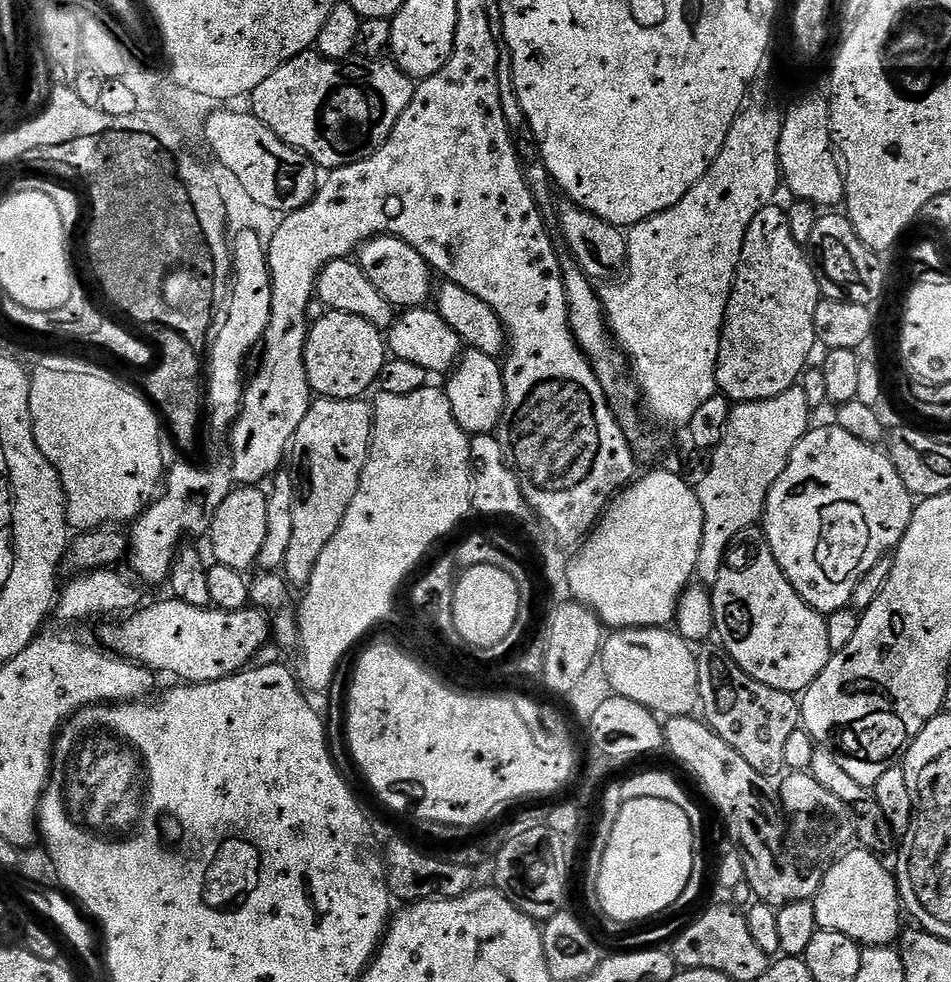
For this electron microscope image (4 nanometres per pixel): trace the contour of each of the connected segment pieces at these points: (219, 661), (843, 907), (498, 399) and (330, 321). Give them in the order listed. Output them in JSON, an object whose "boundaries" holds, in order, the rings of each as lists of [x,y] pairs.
{"boundaries":[[[[175,598],[167,599],[157,604],[145,603],[125,615],[121,624],[110,625],[103,643],[133,664],[151,668],[156,674],[169,672],[186,684],[209,684],[243,672],[255,661],[252,659],[260,647],[269,643],[268,617],[255,607],[224,612],[221,608],[198,608]]],[[[856,846],[844,853],[840,859],[827,865],[824,881],[818,894],[812,900],[814,914],[818,914],[818,926],[826,930],[838,930],[838,934],[846,934],[846,938],[854,938],[854,942],[870,948],[892,946],[902,935],[900,928],[900,912],[902,916],[902,901],[900,889],[896,886],[895,875],[884,869],[881,857],[875,852],[869,852],[863,847]]],[[[468,348],[447,377],[446,391],[454,422],[469,437],[495,433],[504,409],[504,369],[495,356],[487,356]]],[[[325,311],[322,318],[311,321],[308,329],[308,341],[304,347],[306,378],[313,393],[326,400],[359,400],[381,379],[386,363],[386,336],[366,318],[358,318],[349,312]]]]}

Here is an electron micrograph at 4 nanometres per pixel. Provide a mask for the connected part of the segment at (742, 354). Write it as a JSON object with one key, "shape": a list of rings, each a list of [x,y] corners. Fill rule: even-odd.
{"shape":[[[776,207],[758,210],[746,230],[736,285],[720,332],[716,387],[732,402],[758,403],[776,398],[782,389],[780,360],[790,359],[792,352],[818,348],[814,310],[818,310],[822,297],[816,270],[809,253],[790,234],[787,211]]]}

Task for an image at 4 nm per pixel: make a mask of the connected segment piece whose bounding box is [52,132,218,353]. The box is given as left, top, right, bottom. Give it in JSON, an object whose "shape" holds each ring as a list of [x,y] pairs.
{"shape":[[[106,132],[92,137],[76,137],[72,142],[76,145],[76,148],[66,148],[61,143],[57,144],[56,146],[52,146],[52,162],[68,163],[73,167],[75,175],[79,177],[79,179],[84,179],[84,184],[86,187],[88,187],[88,196],[90,199],[92,199],[92,229],[90,229],[88,232],[88,260],[90,263],[92,263],[92,272],[94,275],[96,275],[96,280],[98,283],[100,283],[100,288],[102,291],[104,291],[105,298],[108,299],[109,302],[112,303],[118,311],[125,312],[125,314],[128,315],[130,319],[137,320],[137,322],[140,324],[169,328],[178,334],[182,334],[182,338],[186,338],[186,342],[190,342],[190,346],[193,350],[195,350],[195,352],[203,353],[205,349],[209,347],[210,337],[214,332],[214,320],[212,324],[212,307],[216,308],[218,304],[214,296],[215,268],[214,262],[211,258],[211,252],[207,248],[207,243],[204,240],[202,229],[198,224],[198,217],[196,214],[194,214],[194,205],[192,202],[190,202],[190,196],[187,194],[186,188],[182,184],[182,178],[179,177],[179,172],[176,169],[175,158],[172,156],[170,150],[166,150],[165,146],[162,146],[162,143],[158,142],[157,139],[151,137],[150,135],[144,133]]]}

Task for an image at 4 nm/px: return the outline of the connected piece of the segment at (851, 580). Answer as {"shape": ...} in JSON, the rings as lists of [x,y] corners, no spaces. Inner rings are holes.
{"shape":[[[812,426],[805,433],[803,438],[794,446],[789,456],[788,465],[782,472],[781,476],[772,486],[770,486],[769,496],[766,498],[765,510],[762,517],[762,527],[764,526],[764,536],[768,539],[766,544],[767,551],[774,554],[774,558],[778,562],[780,569],[786,574],[786,578],[794,586],[794,590],[798,590],[798,594],[813,608],[814,611],[821,614],[837,612],[843,608],[849,607],[854,594],[854,586],[858,586],[858,582],[862,582],[862,578],[878,563],[882,557],[889,555],[898,545],[900,540],[906,534],[906,530],[910,526],[910,518],[914,507],[914,497],[912,493],[906,490],[906,486],[902,482],[902,478],[898,474],[898,470],[888,459],[883,451],[879,452],[876,444],[867,444],[858,438],[854,438],[854,434],[846,434],[846,430],[835,426],[829,428],[817,428]]]}

